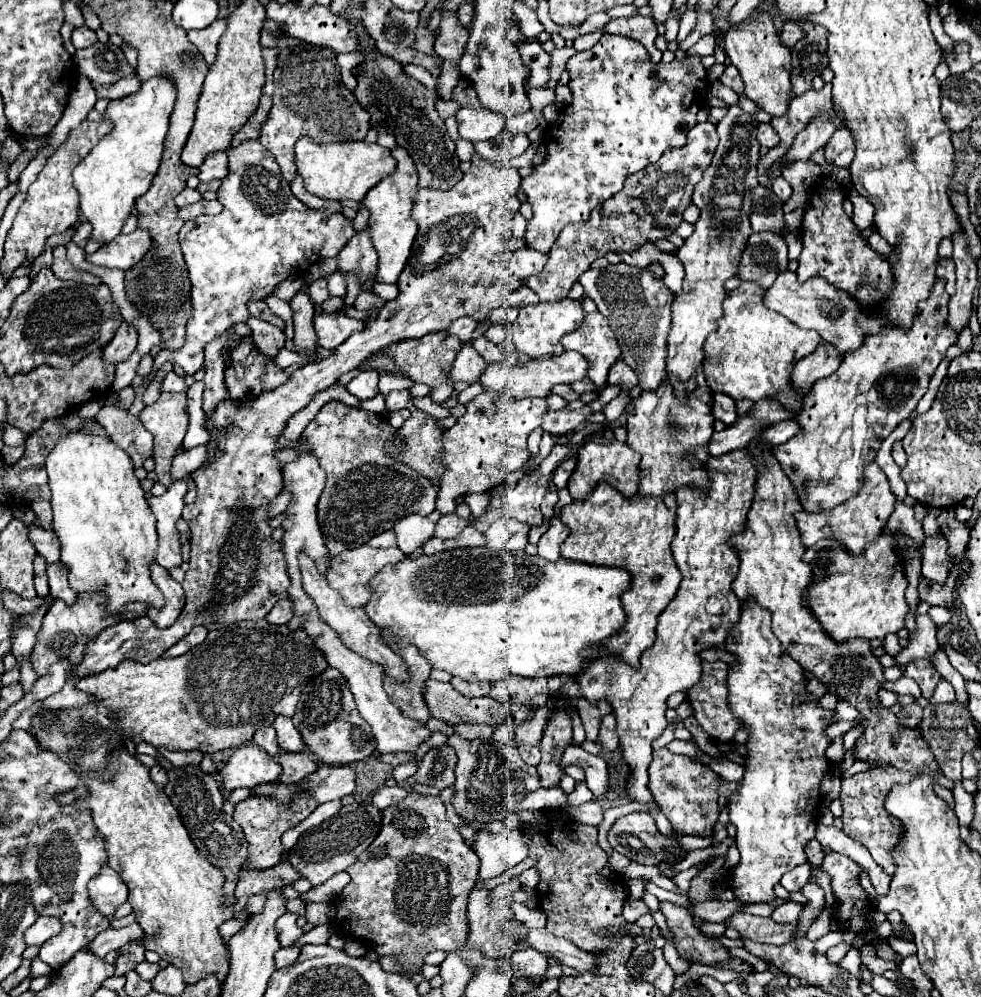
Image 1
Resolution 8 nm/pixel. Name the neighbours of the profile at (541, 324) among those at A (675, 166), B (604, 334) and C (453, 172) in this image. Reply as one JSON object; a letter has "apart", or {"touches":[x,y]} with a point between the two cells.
{"A":{"touches":[553,301]},"B":{"touches":[571,332]},"C":"apart"}

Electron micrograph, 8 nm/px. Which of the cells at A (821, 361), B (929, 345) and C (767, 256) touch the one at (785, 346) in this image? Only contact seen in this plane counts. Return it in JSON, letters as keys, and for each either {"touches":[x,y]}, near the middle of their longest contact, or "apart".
{"A":{"touches":[797,362]},"B":{"touches":[802,405]},"C":{"touches":[754,282]}}

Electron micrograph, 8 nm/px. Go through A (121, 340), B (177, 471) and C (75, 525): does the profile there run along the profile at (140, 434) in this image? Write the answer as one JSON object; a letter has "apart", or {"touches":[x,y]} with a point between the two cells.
{"A":"apart","B":"apart","C":{"touches":[122,449]}}

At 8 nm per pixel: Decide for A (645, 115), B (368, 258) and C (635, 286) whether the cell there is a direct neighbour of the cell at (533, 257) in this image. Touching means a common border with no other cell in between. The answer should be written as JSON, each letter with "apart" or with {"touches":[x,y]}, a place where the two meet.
{"A":{"touches":[536,249]},"B":"apart","C":"apart"}

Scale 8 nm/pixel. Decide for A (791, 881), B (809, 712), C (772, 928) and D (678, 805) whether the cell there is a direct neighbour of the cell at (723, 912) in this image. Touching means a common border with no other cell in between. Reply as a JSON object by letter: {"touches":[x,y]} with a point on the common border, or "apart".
{"A":"apart","B":{"touches":[742,900]},"C":{"touches":[731,916]},"D":"apart"}

